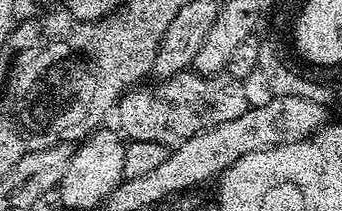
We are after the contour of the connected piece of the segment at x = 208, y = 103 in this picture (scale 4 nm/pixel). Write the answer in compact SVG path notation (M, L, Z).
M187 71L163 77L154 84L158 85L143 84L131 89L116 106L117 128L123 138L130 140L124 151L125 179L148 175L164 163L167 147L182 145L192 139L192 135L220 127L220 123L232 123L232 119L244 115L244 111L250 108L242 82L229 75L206 77L202 73Z

